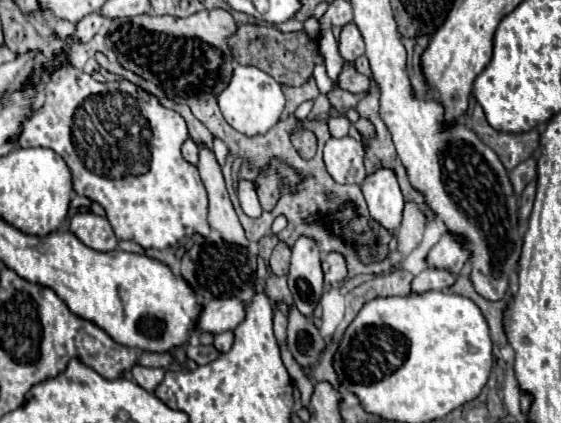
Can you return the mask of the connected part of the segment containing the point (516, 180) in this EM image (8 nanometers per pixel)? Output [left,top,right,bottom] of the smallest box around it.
[510,158,536,196]

